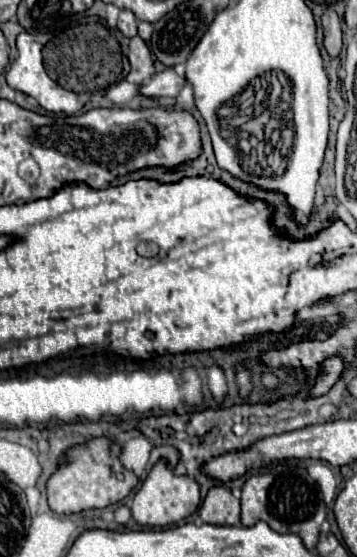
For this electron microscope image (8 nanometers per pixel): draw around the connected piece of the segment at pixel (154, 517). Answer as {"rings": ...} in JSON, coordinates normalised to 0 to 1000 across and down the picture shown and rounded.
{"rings":[[[454,822],[426,837],[409,862],[370,898],[370,926],[398,944],[471,944],[532,926],[560,905],[560,873],[532,855],[487,851],[487,840]]]}

